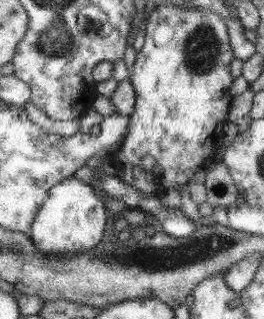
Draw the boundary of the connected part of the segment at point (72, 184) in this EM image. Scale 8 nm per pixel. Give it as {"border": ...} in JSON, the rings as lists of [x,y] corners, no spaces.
{"border":[[[68,177],[55,184],[38,211],[30,237],[35,249],[44,255],[75,255],[96,247],[109,232],[109,213],[91,185]]]}

